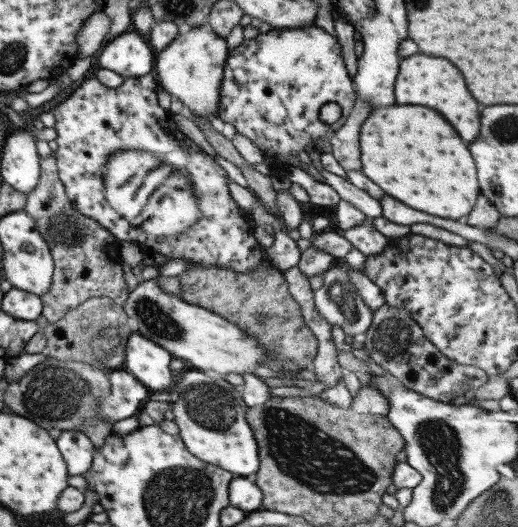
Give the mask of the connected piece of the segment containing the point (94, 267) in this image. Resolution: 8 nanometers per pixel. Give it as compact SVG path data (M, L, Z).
M52 154L46 158L38 158L39 179L36 186L27 195L26 211L34 219L35 224L42 238L49 246L49 251L53 260L53 273L51 274L50 288L43 294L41 304L43 309L41 314L48 323L60 320L68 311L76 309L81 302L86 299L114 301L116 305L122 307L128 298L129 291L124 282L124 272L122 271L120 257L118 257L119 242L97 222L87 216L82 216L65 195L61 180L57 176L55 159Z

